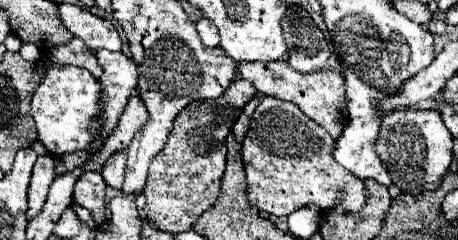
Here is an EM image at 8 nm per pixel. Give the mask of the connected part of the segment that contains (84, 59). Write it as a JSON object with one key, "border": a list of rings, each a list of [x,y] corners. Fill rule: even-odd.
{"border":[[[76,37],[70,43],[66,43],[66,45],[58,45],[58,47],[50,49],[48,57],[56,65],[76,65],[76,67],[84,67],[96,79],[98,79],[98,73],[102,73],[102,67],[98,65],[98,59],[92,55],[92,51],[86,47],[86,43],[82,39],[76,39]]]}

